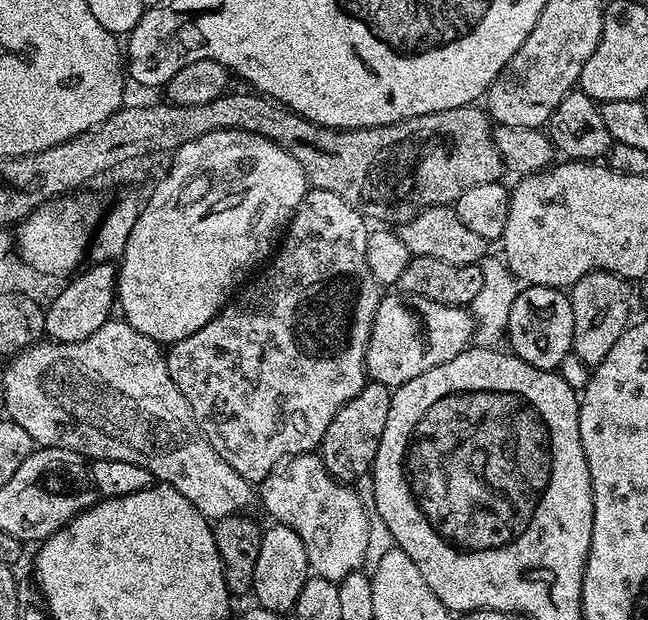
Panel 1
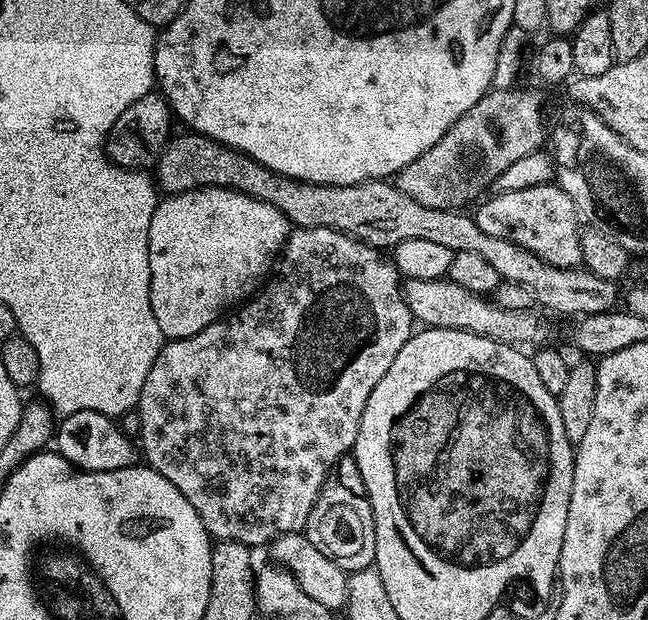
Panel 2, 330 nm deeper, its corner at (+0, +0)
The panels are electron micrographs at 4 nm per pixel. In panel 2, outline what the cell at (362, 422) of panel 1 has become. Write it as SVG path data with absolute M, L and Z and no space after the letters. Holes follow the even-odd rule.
M355 455L344 456L328 473L326 482L318 494L318 502L314 502L314 510L310 510L310 518L306 522L303 535L307 536L321 554L326 554L334 566L338 566L346 574L366 570L376 562L376 527L374 514L366 495L366 486L362 482L362 474L356 465Z

